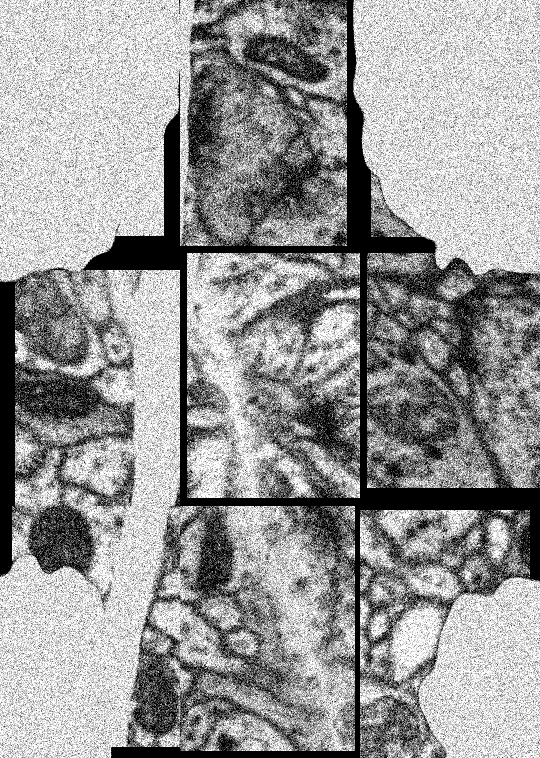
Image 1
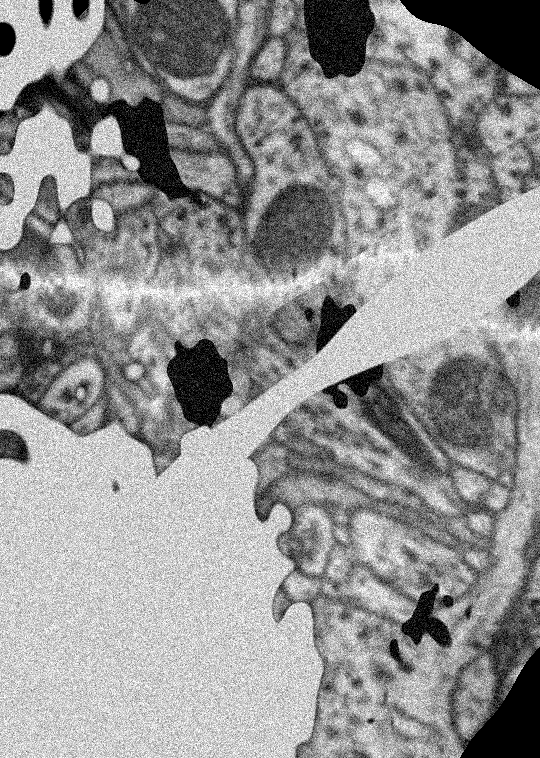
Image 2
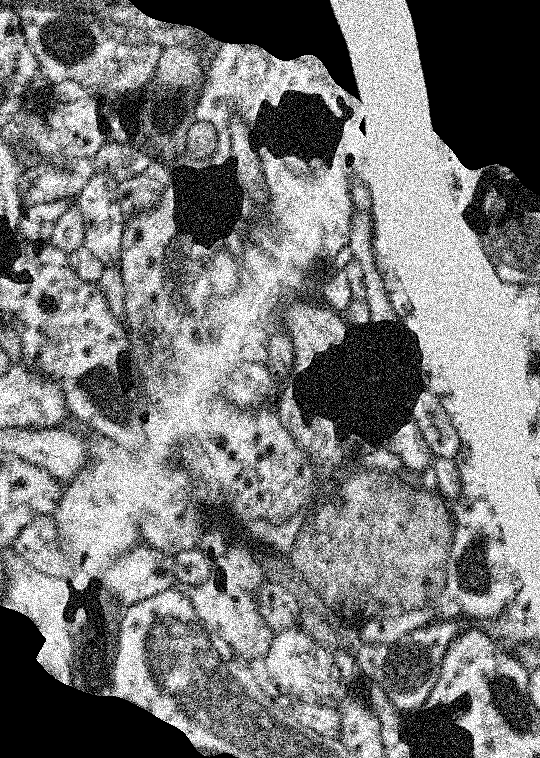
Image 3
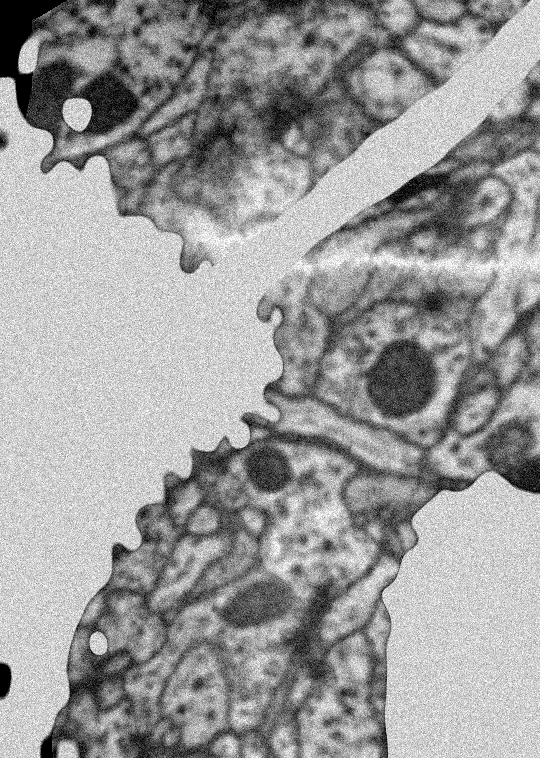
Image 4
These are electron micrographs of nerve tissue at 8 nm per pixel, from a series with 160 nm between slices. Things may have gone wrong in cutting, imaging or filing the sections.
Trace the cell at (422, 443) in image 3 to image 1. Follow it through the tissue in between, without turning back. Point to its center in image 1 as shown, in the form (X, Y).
(332, 148)

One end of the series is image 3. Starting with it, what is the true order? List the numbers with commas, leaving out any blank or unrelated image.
3, 1, 4, 2

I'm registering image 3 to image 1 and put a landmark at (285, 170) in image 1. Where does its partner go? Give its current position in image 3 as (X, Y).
(369, 490)

